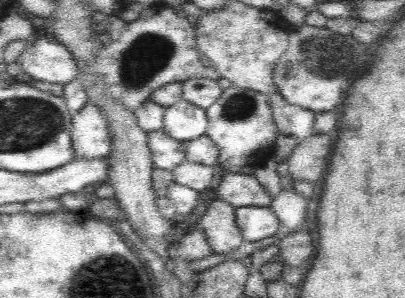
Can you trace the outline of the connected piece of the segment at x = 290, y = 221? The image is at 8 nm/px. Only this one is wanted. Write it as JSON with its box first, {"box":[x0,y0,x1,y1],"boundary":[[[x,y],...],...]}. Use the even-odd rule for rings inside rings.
{"box":[271,190,306,231],"boundary":[[[283,190],[271,202],[271,209],[278,217],[280,226],[286,226],[292,231],[304,222],[306,216],[306,198],[294,190]]]}

